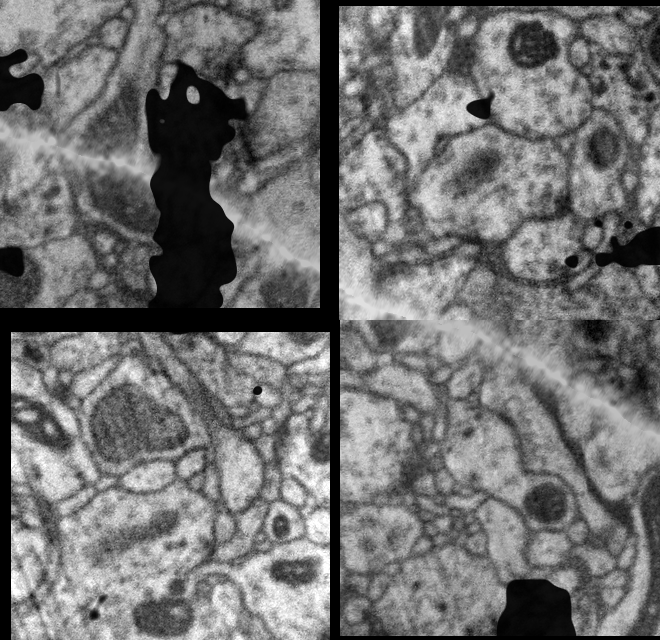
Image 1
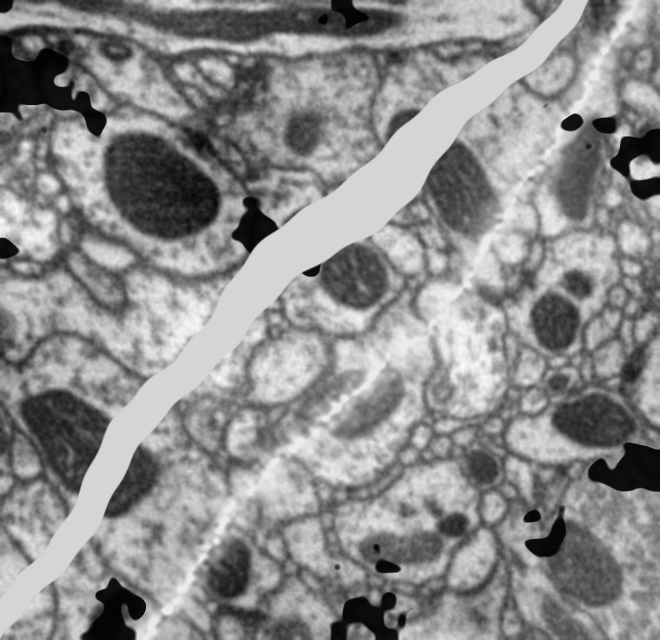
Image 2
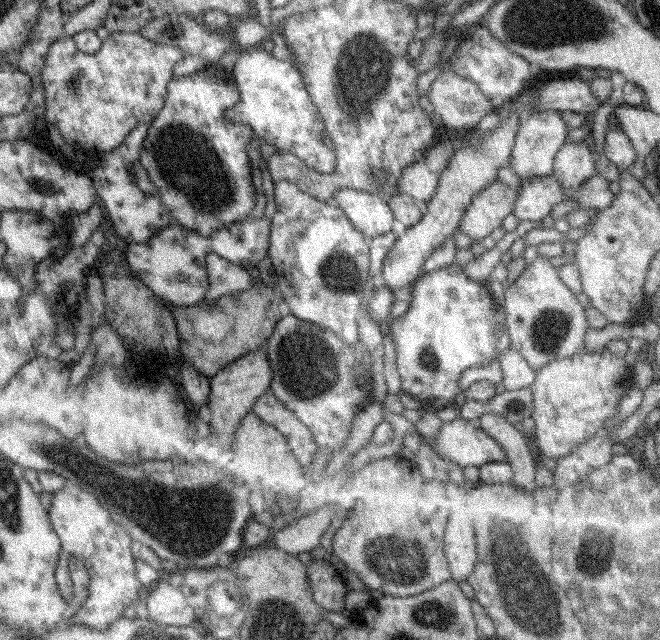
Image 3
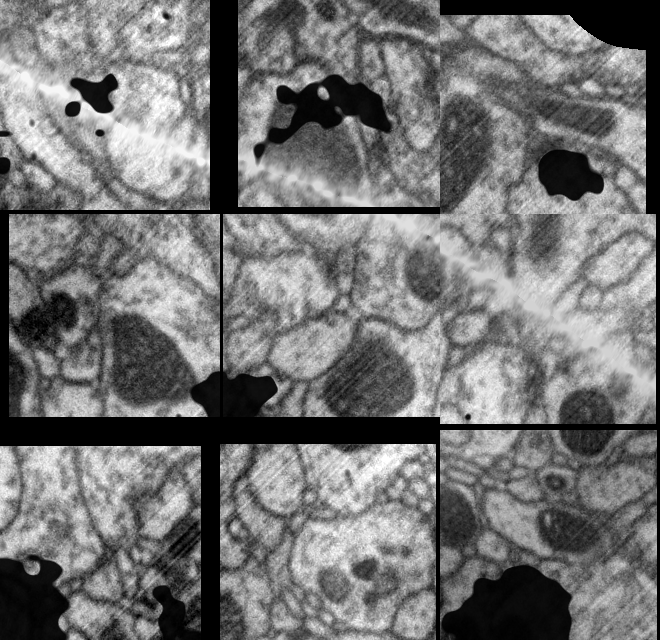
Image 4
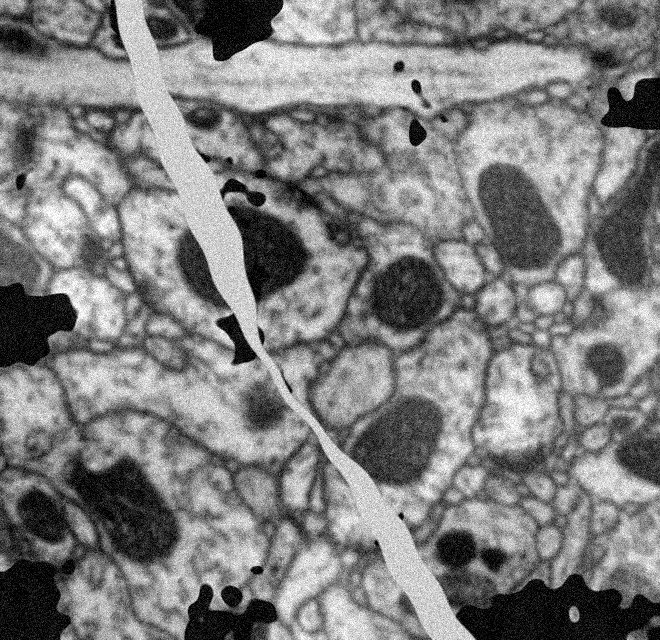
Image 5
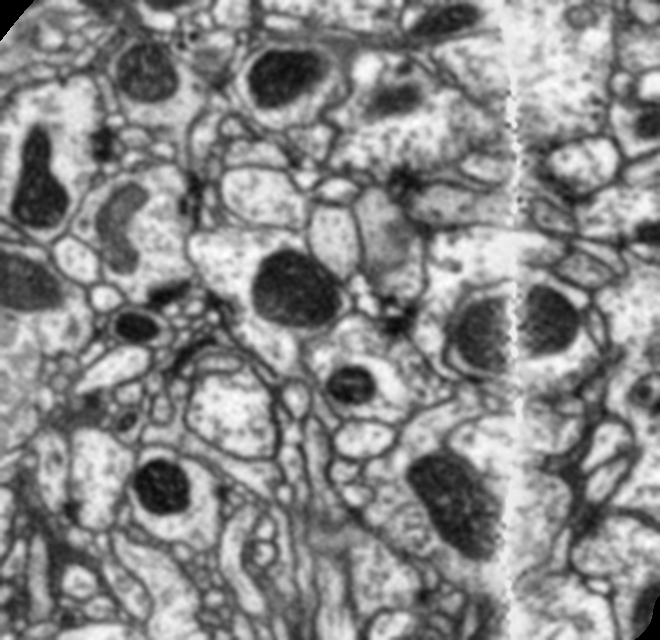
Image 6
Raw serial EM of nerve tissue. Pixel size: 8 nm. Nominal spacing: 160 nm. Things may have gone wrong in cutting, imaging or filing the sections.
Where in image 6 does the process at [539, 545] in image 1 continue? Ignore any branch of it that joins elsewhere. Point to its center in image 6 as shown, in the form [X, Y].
[236, 531]

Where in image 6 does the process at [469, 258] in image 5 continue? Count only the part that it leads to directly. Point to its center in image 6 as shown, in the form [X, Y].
[363, 440]

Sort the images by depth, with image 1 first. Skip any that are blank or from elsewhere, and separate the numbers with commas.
1, 3, 6, 4, 2, 5

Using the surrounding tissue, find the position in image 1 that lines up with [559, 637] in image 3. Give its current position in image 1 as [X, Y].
[61, 591]

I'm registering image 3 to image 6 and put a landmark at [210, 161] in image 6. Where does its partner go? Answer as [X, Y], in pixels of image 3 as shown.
[300, 524]

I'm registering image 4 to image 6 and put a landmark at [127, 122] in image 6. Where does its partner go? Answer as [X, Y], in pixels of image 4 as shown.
[267, 618]

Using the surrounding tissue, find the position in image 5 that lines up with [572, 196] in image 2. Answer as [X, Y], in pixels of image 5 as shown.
[620, 240]

